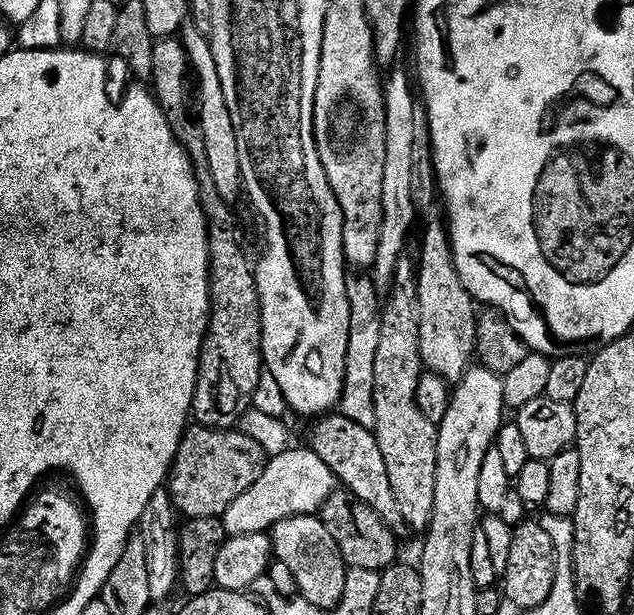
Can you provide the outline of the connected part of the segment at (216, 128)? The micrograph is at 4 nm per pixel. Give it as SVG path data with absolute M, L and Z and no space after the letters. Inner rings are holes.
M187 20L182 25L180 40L190 57L190 69L193 77L195 79L198 77L198 114L196 110L196 121L204 136L204 149L208 151L208 168L212 172L213 182L216 183L216 192L220 192L220 196L225 202L237 203L237 198L243 197L244 194L240 152L236 144L236 128L232 124L232 112L228 112L228 100L224 100L224 84L220 84L220 71L216 68L216 56L212 56L209 37L202 34L200 28L196 28L193 20Z

